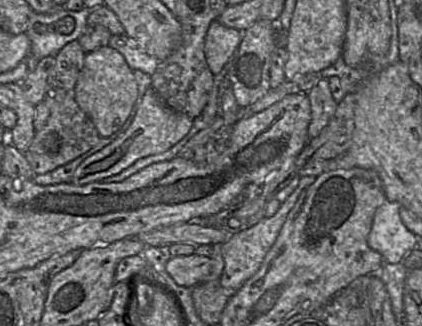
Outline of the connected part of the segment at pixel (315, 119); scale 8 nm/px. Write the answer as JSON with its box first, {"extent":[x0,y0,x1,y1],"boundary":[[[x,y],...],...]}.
{"extent":[307,77,336,139],"boundary":[[[319,77],[316,84],[307,92],[311,109],[308,126],[310,139],[317,137],[336,111],[335,102],[329,88],[329,80]]]}

